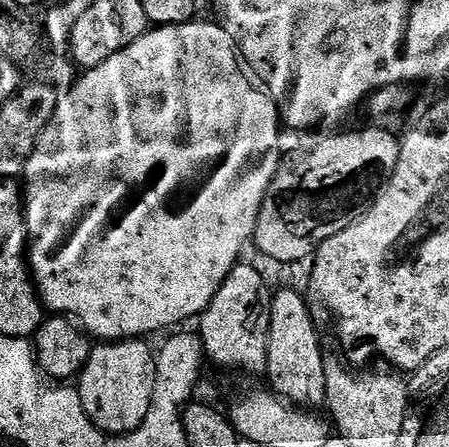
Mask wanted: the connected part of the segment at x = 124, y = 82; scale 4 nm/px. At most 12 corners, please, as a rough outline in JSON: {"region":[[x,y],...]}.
{"region":[[223,23],[61,95],[22,177],[40,303],[195,321],[282,121]]}

